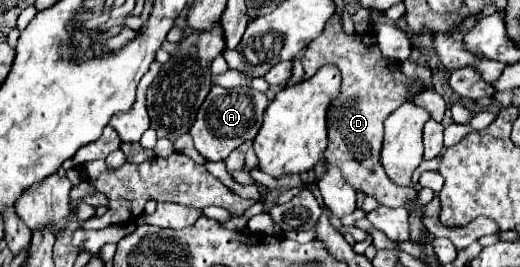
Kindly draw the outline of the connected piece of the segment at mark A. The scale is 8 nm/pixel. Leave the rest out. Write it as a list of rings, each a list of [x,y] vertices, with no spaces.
[[[213,86],[211,92],[207,94],[205,102],[201,104],[197,112],[197,120],[191,126],[189,134],[193,136],[197,152],[205,160],[225,160],[235,148],[239,148],[245,142],[251,142],[257,134],[257,130],[263,124],[263,112],[267,108],[267,96],[253,90],[251,86],[239,86],[239,88],[223,88],[223,86]]]

